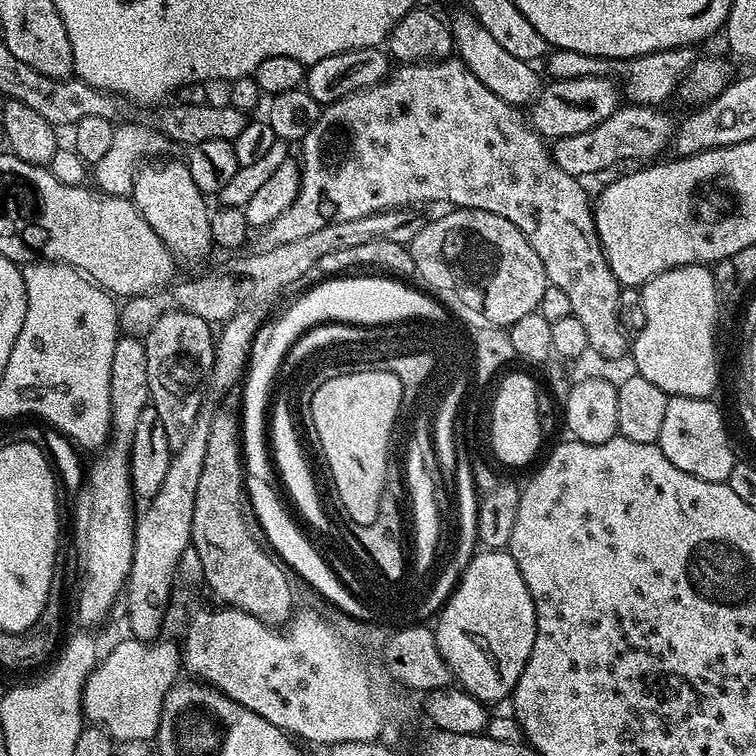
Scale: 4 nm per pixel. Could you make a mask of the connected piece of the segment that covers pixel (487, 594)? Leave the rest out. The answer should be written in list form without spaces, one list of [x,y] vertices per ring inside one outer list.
[[[507,550],[477,551],[461,573],[452,595],[443,604],[444,609],[439,609],[440,621],[434,624],[434,631],[438,650],[450,666],[455,683],[486,706],[493,706],[499,700],[507,701],[530,658],[530,650],[534,650],[536,637],[534,602],[530,598],[530,590],[526,590],[526,582],[522,582],[518,562],[514,562]]]

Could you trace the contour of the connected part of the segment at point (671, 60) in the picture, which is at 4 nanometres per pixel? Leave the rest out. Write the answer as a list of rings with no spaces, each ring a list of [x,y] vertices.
[[[691,47],[671,48],[661,52],[651,52],[645,56],[636,56],[632,60],[605,60],[603,56],[587,56],[578,54],[574,50],[557,48],[547,53],[546,61],[548,60],[549,77],[552,80],[569,80],[587,76],[612,77],[622,85],[623,95],[631,103],[660,106],[671,92],[675,93],[679,89],[680,81],[692,68],[694,63],[692,52]]]

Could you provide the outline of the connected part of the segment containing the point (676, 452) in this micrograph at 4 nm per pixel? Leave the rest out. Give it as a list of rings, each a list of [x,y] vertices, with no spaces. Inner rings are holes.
[[[669,396],[658,443],[662,454],[666,454],[666,458],[678,466],[678,470],[686,470],[686,474],[694,474],[694,478],[702,478],[706,482],[724,482],[738,462],[738,456],[732,453],[732,440],[728,437],[724,416],[714,401],[715,399],[702,396]]]

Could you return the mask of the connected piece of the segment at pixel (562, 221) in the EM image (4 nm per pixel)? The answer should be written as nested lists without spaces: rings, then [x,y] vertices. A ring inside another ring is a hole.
[[[459,58],[419,64],[401,63],[399,66],[393,67],[388,75],[378,83],[346,94],[332,104],[323,105],[318,122],[314,122],[310,134],[306,134],[306,138],[299,141],[298,148],[300,148],[300,156],[298,156],[300,189],[293,204],[283,210],[282,214],[278,218],[274,218],[272,223],[267,226],[266,234],[268,234],[267,243],[269,245],[295,242],[297,238],[303,238],[317,232],[317,230],[322,230],[322,226],[326,226],[330,222],[350,222],[350,218],[362,218],[366,214],[386,212],[389,208],[420,206],[416,204],[448,204],[444,206],[486,210],[490,214],[498,214],[502,218],[514,222],[514,226],[518,226],[518,230],[522,230],[522,234],[528,239],[530,246],[534,246],[534,254],[538,254],[538,258],[542,258],[542,266],[548,275],[549,285],[558,287],[570,298],[571,315],[576,316],[578,322],[582,322],[582,326],[586,330],[589,349],[593,353],[596,351],[604,360],[620,360],[623,356],[625,359],[630,348],[630,336],[621,327],[620,319],[616,314],[622,285],[614,278],[608,265],[608,259],[604,256],[600,245],[600,239],[596,233],[593,201],[590,196],[588,200],[587,194],[584,193],[584,188],[580,185],[583,183],[577,177],[566,174],[566,170],[562,170],[562,166],[558,166],[558,162],[554,162],[545,137],[538,135],[532,129],[525,113],[519,107],[502,102],[502,98],[498,98],[498,94],[488,90]]]

